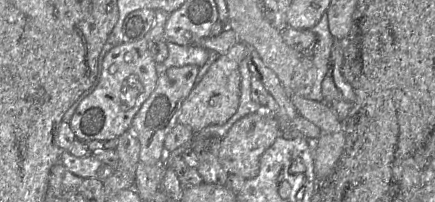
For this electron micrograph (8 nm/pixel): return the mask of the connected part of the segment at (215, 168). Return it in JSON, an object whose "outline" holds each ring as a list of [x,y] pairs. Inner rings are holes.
{"outline":[[[194,133],[191,149],[198,159],[197,171],[203,183],[212,185],[225,185],[229,174],[221,166],[218,154],[222,138],[213,135],[200,135]]]}

